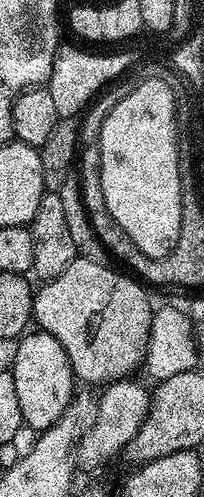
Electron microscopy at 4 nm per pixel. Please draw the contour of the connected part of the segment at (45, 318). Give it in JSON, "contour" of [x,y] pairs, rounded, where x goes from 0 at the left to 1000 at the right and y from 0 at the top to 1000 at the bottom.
{"contour":[[[387,513],[358,529],[338,529],[338,537],[319,537],[319,545],[299,545],[299,553],[255,565],[206,567],[172,590],[167,652],[319,698],[319,714],[338,714],[348,742],[392,769],[431,767],[446,775],[505,779],[549,767],[637,761],[657,753],[642,748],[706,732],[750,612],[721,600],[725,584],[657,555],[603,549]]]}

